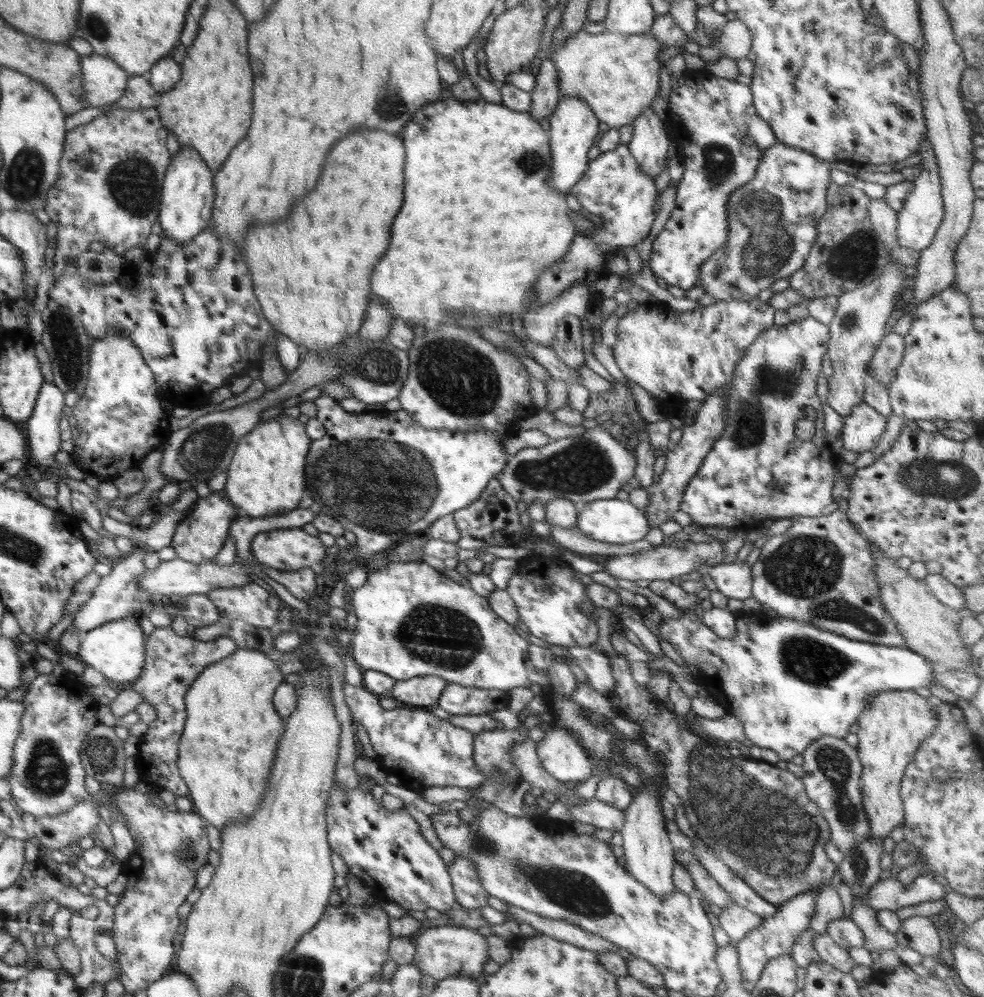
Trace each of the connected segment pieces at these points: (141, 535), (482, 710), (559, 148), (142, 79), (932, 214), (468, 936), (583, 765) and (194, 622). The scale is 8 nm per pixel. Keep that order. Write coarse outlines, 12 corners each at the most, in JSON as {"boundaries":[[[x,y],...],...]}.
{"boundaries":[[[189,509],[171,511],[148,527],[105,516],[110,536],[159,551],[170,544]],[[448,683],[436,707],[486,715],[506,707],[506,692]],[[560,96],[549,116],[548,185],[568,194],[604,128],[590,106]],[[129,75],[116,104],[122,109],[157,107],[161,95],[146,75]],[[919,149],[921,172],[898,214],[900,247],[924,250],[944,218],[936,156]],[[437,926],[413,937],[412,964],[435,981],[484,974],[486,938]],[[548,729],[537,756],[548,774],[586,781],[592,765],[577,737]],[[207,594],[183,597],[178,614],[188,622],[189,636],[211,628],[223,615]]]}

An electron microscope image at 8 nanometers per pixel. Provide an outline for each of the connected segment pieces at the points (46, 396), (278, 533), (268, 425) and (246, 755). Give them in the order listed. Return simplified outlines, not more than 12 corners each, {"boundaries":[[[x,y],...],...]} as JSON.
{"boundaries":[[[42,384],[26,420],[30,457],[58,466],[64,392]],[[301,527],[258,532],[252,555],[279,571],[326,558],[320,538]],[[298,418],[260,420],[223,489],[237,517],[298,508],[312,443]],[[240,648],[184,695],[178,768],[222,830],[262,801],[285,720]]]}

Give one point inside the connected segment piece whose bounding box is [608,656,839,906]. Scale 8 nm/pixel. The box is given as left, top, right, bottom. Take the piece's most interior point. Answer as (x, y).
(771, 835)

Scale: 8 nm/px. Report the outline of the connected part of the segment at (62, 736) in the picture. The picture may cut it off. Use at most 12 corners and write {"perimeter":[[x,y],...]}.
{"perimeter":[[38,674],[6,779],[35,817],[86,798],[80,746],[100,704]]}

